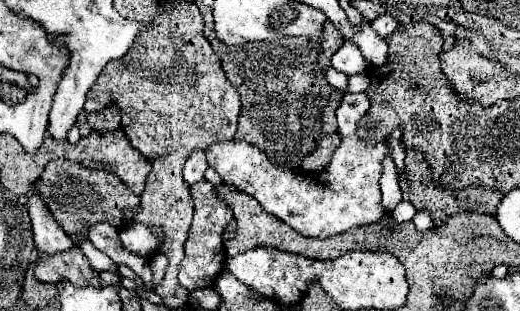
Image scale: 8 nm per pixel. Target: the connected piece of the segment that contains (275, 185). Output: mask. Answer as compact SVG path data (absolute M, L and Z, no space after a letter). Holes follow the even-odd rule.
M345 94L337 108L337 124L339 134L343 136L341 146L335 150L331 164L327 170L319 174L299 174L283 168L275 168L259 150L247 142L219 142L207 150L207 162L211 168L205 172L205 180L213 184L233 184L235 188L251 194L269 214L277 216L303 236L313 238L329 238L333 234L347 232L355 226L379 222L385 214L381 206L381 162L387 154L385 144L369 144L361 142L355 134L357 122L365 116L369 108L369 98L365 94ZM221 176L221 178L219 178Z

